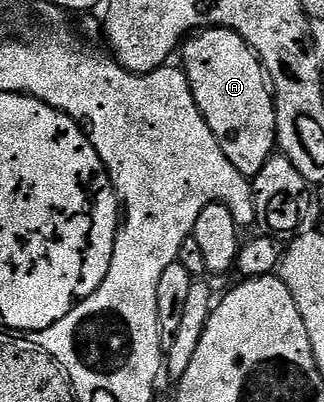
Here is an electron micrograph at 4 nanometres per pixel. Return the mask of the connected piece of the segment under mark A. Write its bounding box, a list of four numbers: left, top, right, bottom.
[181,27,277,177]

